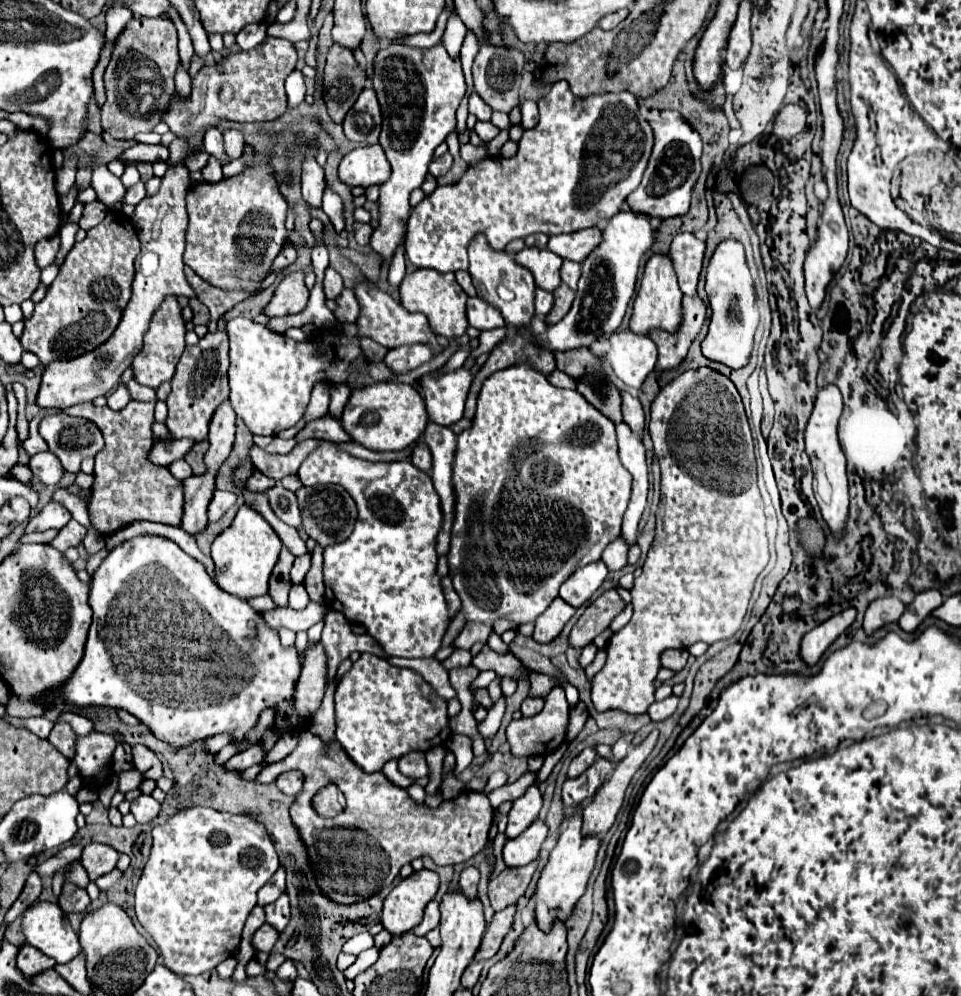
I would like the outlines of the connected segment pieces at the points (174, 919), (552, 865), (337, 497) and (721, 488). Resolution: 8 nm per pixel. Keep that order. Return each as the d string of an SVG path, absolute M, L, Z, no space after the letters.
M189 807L153 829L149 861L135 889L139 923L157 943L163 963L177 975L201 975L235 955L247 915L257 905L257 891L277 871L279 859L265 827L247 815L221 813L209 807Z
M581 807L573 811L573 815L567 817L567 827L561 831L555 849L549 855L547 865L541 871L537 891L535 891L535 913L537 913L537 925L543 931L549 931L553 921L567 919L571 915L573 905L579 901L579 897L585 893L587 879L595 867L595 857L599 849L599 837L597 835L583 835L581 833Z
M317 485L317 487L301 487L297 493L299 509L303 517L303 529L309 537L313 537L321 547L333 545L337 541L345 541L353 531L353 523L357 519L357 507L353 497L341 485Z
M711 367L681 373L653 401L649 433L661 465L661 501L655 515L655 539L647 551L643 573L631 589L633 617L623 629L613 633L605 647L607 661L591 681L591 699L597 711L621 709L627 713L645 713L653 703L653 679L661 667L659 655L665 649L687 649L697 641L713 645L731 639L747 613L753 583L769 563L753 439L741 395L733 381Z

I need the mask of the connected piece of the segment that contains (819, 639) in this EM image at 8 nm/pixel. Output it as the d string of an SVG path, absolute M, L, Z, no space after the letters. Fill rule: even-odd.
M847 607L845 611L829 617L827 621L823 621L815 629L811 629L801 641L803 661L809 665L815 665L819 661L819 657L823 655L823 651L839 637L839 633L843 633L855 621L855 615L857 615L855 607Z

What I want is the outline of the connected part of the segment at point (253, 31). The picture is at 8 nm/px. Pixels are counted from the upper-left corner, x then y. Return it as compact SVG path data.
M265 23L247 25L247 27L237 35L237 45L239 45L241 51L251 51L251 49L255 49L265 37L267 37L267 25L265 25Z

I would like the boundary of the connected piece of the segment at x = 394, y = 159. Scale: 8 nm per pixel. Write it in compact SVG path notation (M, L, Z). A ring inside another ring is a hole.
M391 43L389 47L379 49L373 59L373 89L383 113L379 143L385 149L393 173L389 181L381 185L379 227L371 235L371 247L383 263L391 263L397 247L405 243L411 213L409 195L413 189L421 187L435 147L455 129L455 111L467 93L467 83L461 57L453 59L443 43L429 49Z

